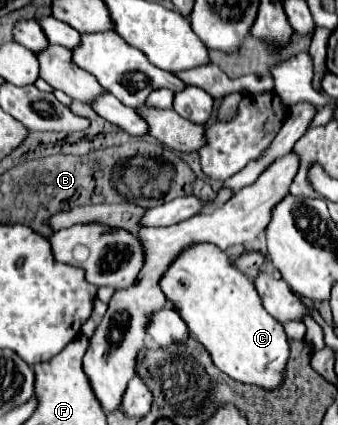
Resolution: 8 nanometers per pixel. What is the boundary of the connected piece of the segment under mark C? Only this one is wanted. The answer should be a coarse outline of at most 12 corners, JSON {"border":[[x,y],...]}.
{"border":[[219,247],[183,251],[161,289],[239,383],[273,391],[285,329]]}

